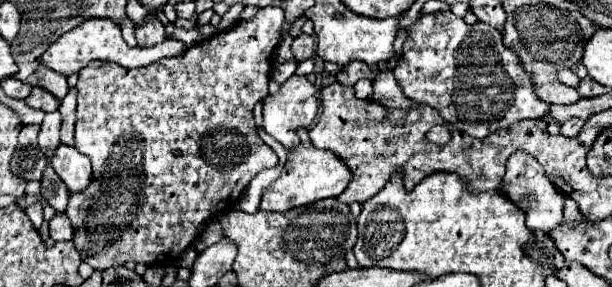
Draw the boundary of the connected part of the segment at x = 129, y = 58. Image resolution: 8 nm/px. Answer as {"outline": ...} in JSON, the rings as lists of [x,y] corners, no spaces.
{"outline":[[[85,19],[79,27],[73,27],[71,31],[63,33],[41,57],[43,65],[47,65],[49,69],[55,69],[63,75],[71,75],[81,71],[89,61],[93,59],[101,59],[101,61],[113,61],[119,63],[123,67],[145,67],[149,63],[155,63],[157,59],[163,57],[177,57],[185,51],[185,43],[183,41],[173,41],[167,39],[151,49],[141,49],[141,47],[129,47],[121,35],[121,27],[111,21],[111,19]]]}

